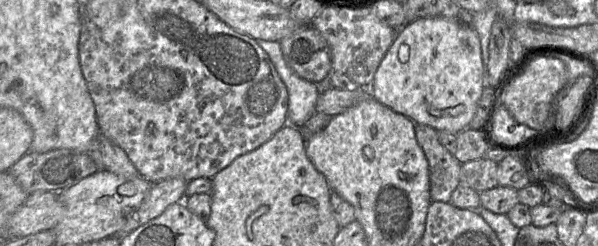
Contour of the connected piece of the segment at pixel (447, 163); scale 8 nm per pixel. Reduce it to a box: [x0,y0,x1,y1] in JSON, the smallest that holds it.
[415,124,462,203]

